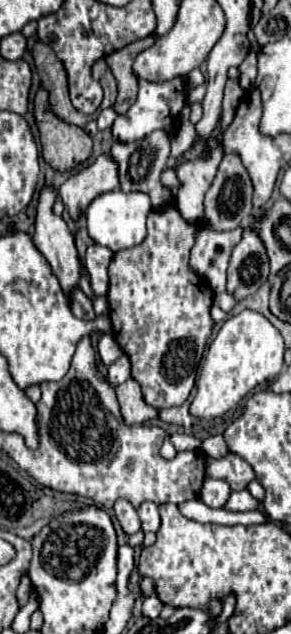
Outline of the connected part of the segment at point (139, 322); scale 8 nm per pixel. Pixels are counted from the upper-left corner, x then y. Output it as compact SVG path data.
M176 200L166 202L160 208L152 208L148 214L146 240L138 246L118 250L108 268L108 304L112 334L132 362L132 378L140 384L146 404L150 404L156 410L174 408L186 402L196 380L196 370L202 360L206 340L210 338L214 328L214 320L210 316L214 292L206 278L198 276L188 268L190 248L194 246L196 234L202 226L204 222L188 222L186 218L182 218Z

